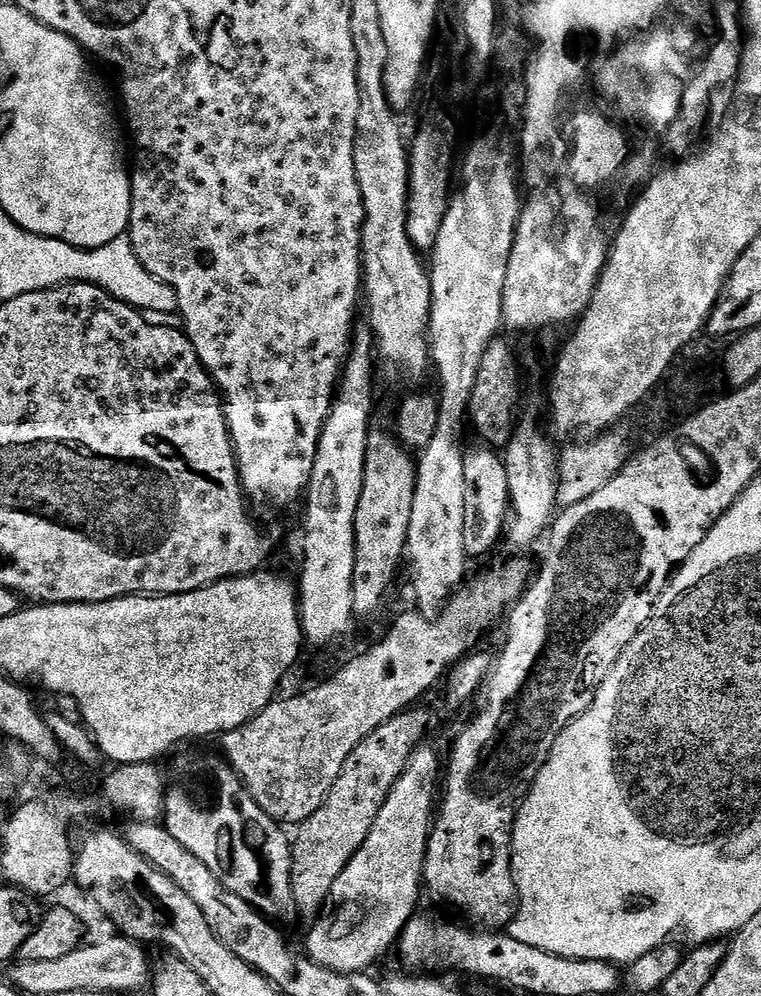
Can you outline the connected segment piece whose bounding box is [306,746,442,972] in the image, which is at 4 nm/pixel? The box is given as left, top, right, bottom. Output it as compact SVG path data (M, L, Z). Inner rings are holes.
M421 746L410 758L406 770L394 782L378 818L362 846L354 854L354 858L338 874L338 882L334 882L330 897L331 907L336 907L332 916L332 925L325 936L312 936L308 940L307 955L315 964L330 968L333 972L363 972L371 969L375 960L380 960L388 951L393 951L399 941L400 934L408 924L410 917L417 915L416 903L422 892L424 875L424 859L428 853L428 837L434 823L434 809L438 804L438 789L442 784L442 760L434 749Z

